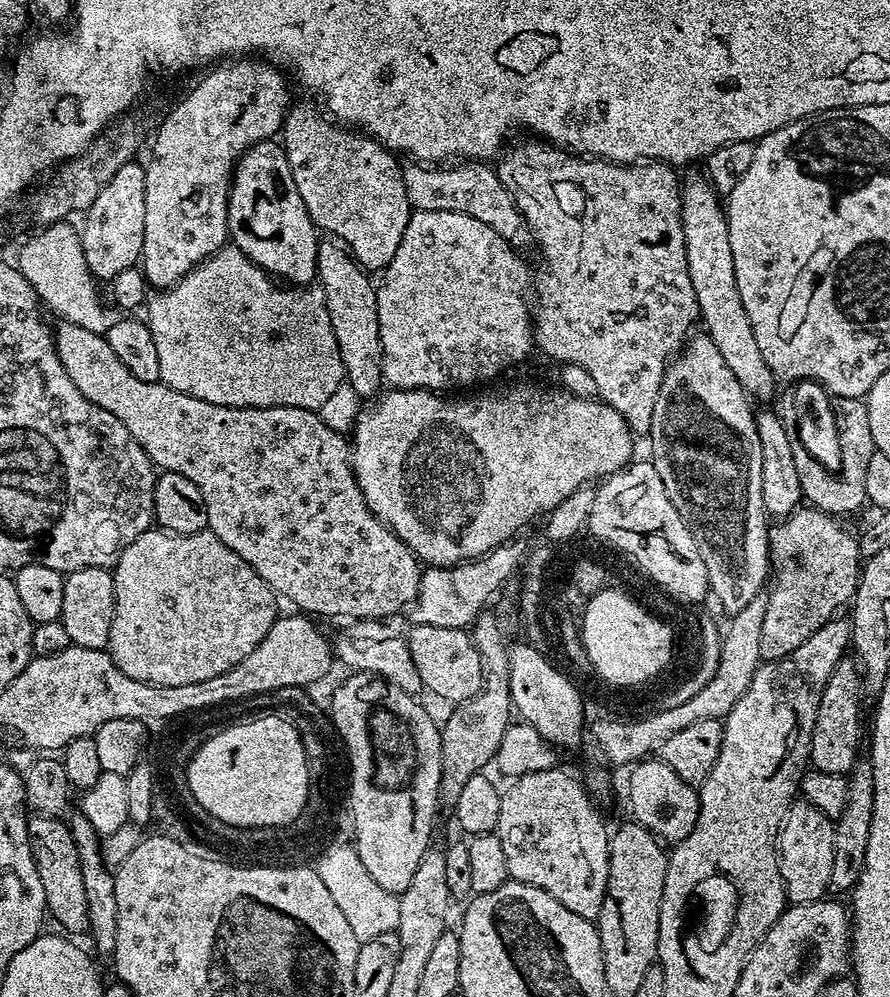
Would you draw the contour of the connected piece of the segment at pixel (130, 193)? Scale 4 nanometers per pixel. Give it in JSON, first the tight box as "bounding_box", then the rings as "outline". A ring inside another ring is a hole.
{"bounding_box":[79,162,146,282],"outline":[[[127,162],[113,174],[101,188],[93,204],[83,217],[84,228],[79,229],[82,250],[86,254],[86,266],[100,282],[111,282],[116,275],[130,270],[141,263],[144,254],[144,235],[146,234],[146,174],[145,165],[139,162]]]}

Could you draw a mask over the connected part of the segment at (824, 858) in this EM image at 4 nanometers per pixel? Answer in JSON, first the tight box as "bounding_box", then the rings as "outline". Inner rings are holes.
{"bounding_box":[778,802,836,905],"outline":[[[807,802],[793,803],[791,810],[786,814],[784,824],[780,828],[778,851],[780,853],[780,869],[784,879],[784,895],[789,905],[813,904],[816,900],[825,899],[829,891],[830,869],[834,867],[834,834],[836,829],[833,821],[829,820],[822,810]]]}

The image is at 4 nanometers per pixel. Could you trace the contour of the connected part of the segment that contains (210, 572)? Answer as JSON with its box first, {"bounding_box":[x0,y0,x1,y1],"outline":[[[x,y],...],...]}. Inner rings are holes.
{"bounding_box":[107,526,278,686],"outline":[[[156,526],[149,528],[147,532],[138,534],[138,538],[134,538],[134,542],[126,546],[126,550],[122,550],[118,562],[114,565],[112,581],[114,582],[114,618],[110,622],[107,651],[112,653],[112,661],[116,663],[118,670],[122,670],[122,674],[147,684],[186,686],[190,682],[206,682],[208,678],[218,678],[226,674],[228,670],[238,666],[266,638],[278,615],[276,609],[278,597],[272,588],[266,586],[266,582],[262,582],[262,578],[258,578],[255,570],[246,562],[242,562],[242,558],[238,558],[238,554],[234,554],[234,550],[226,546],[226,542],[222,542],[213,532],[207,530],[180,536],[177,532],[161,530]]]}

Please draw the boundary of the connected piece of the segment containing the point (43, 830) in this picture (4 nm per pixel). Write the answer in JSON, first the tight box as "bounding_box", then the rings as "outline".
{"bounding_box":[28,814,87,933],"outline":[[[32,814],[28,817],[28,841],[34,866],[38,870],[38,878],[42,878],[42,890],[48,903],[47,915],[51,919],[53,916],[65,928],[61,928],[65,933],[87,933],[86,886],[82,886],[82,866],[78,862],[78,846],[74,846],[71,827],[64,820]]]}

